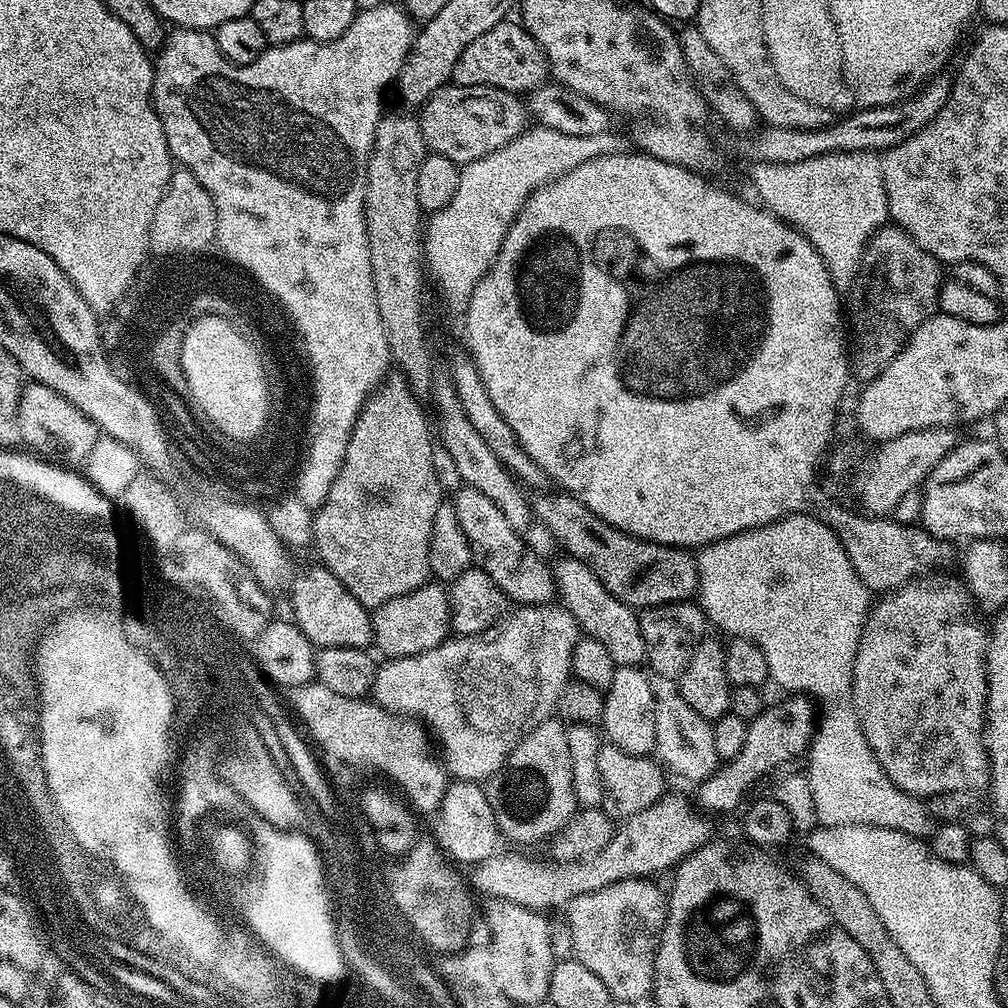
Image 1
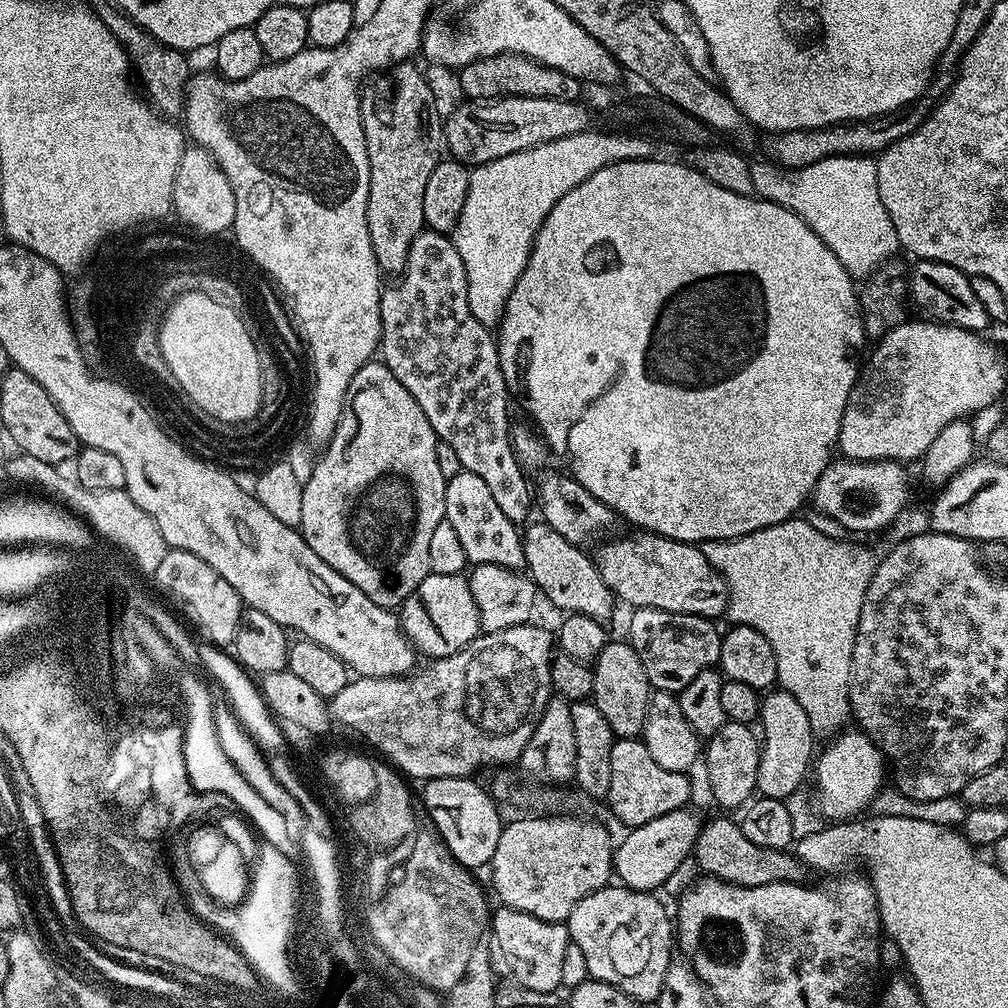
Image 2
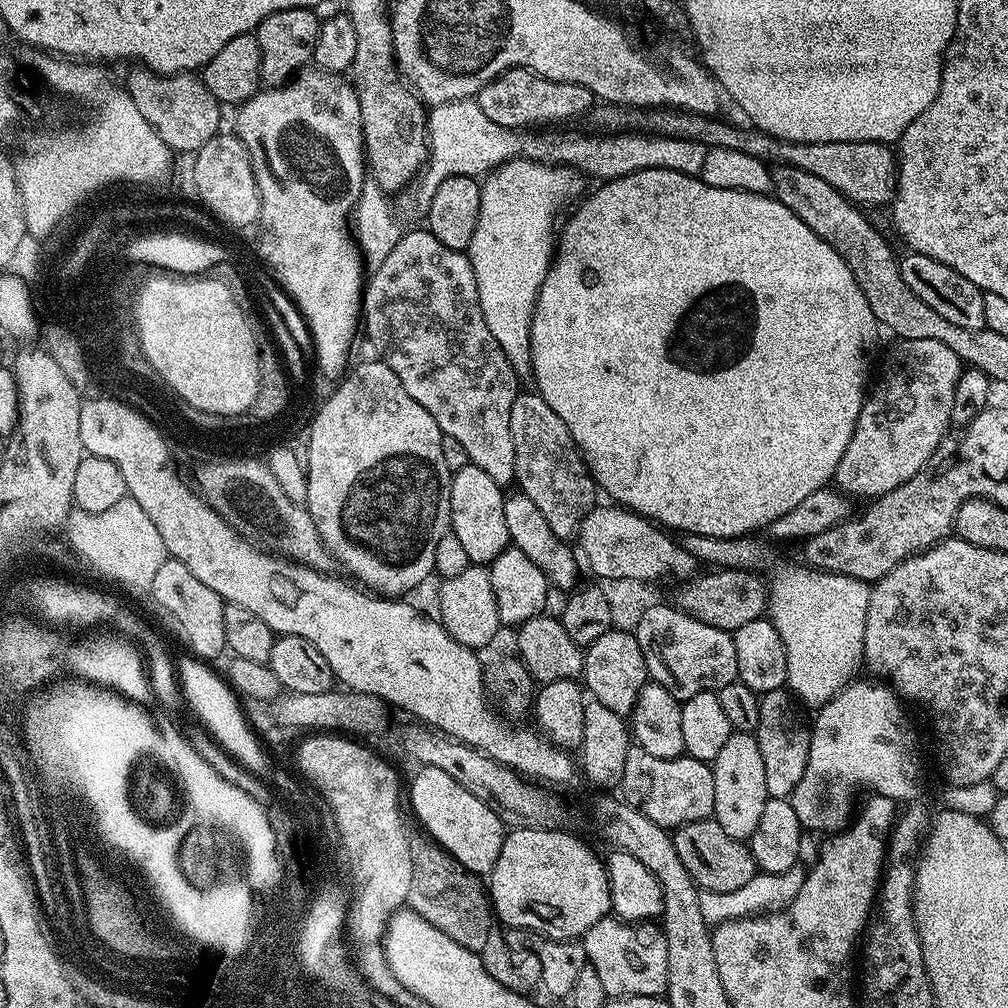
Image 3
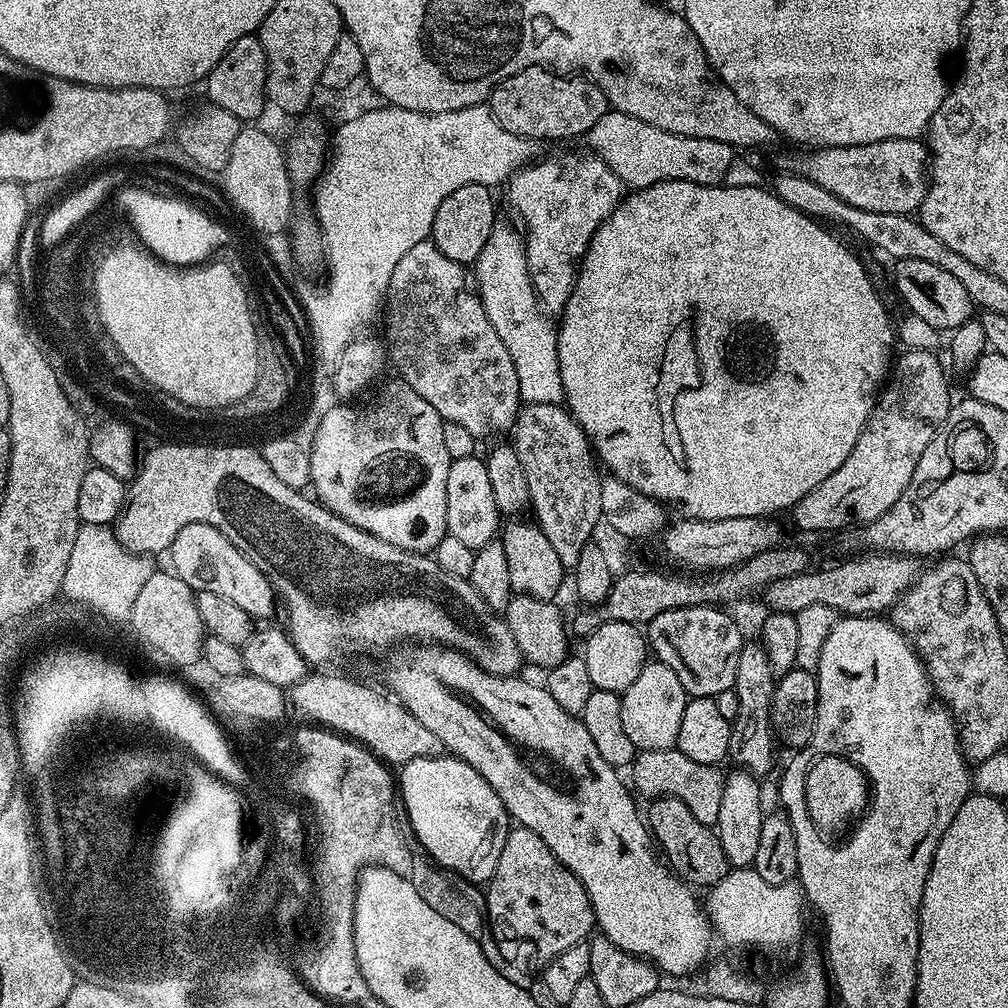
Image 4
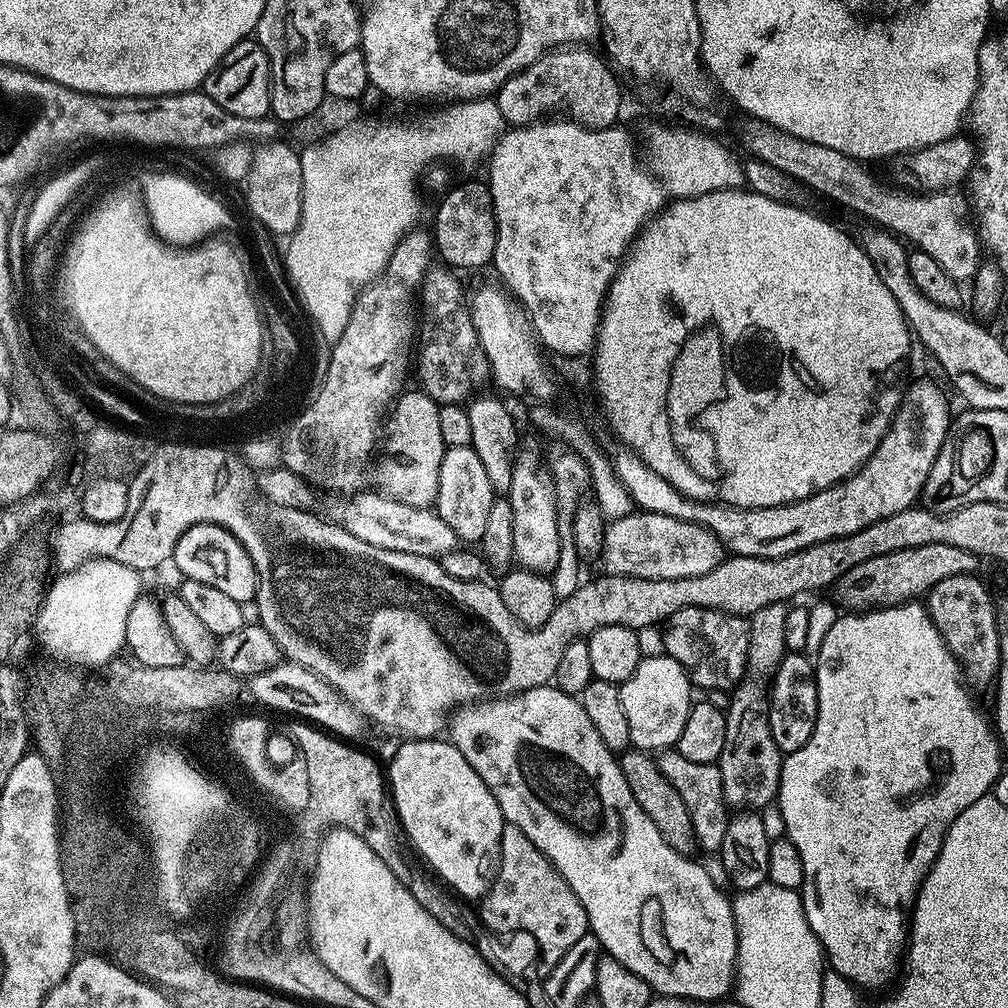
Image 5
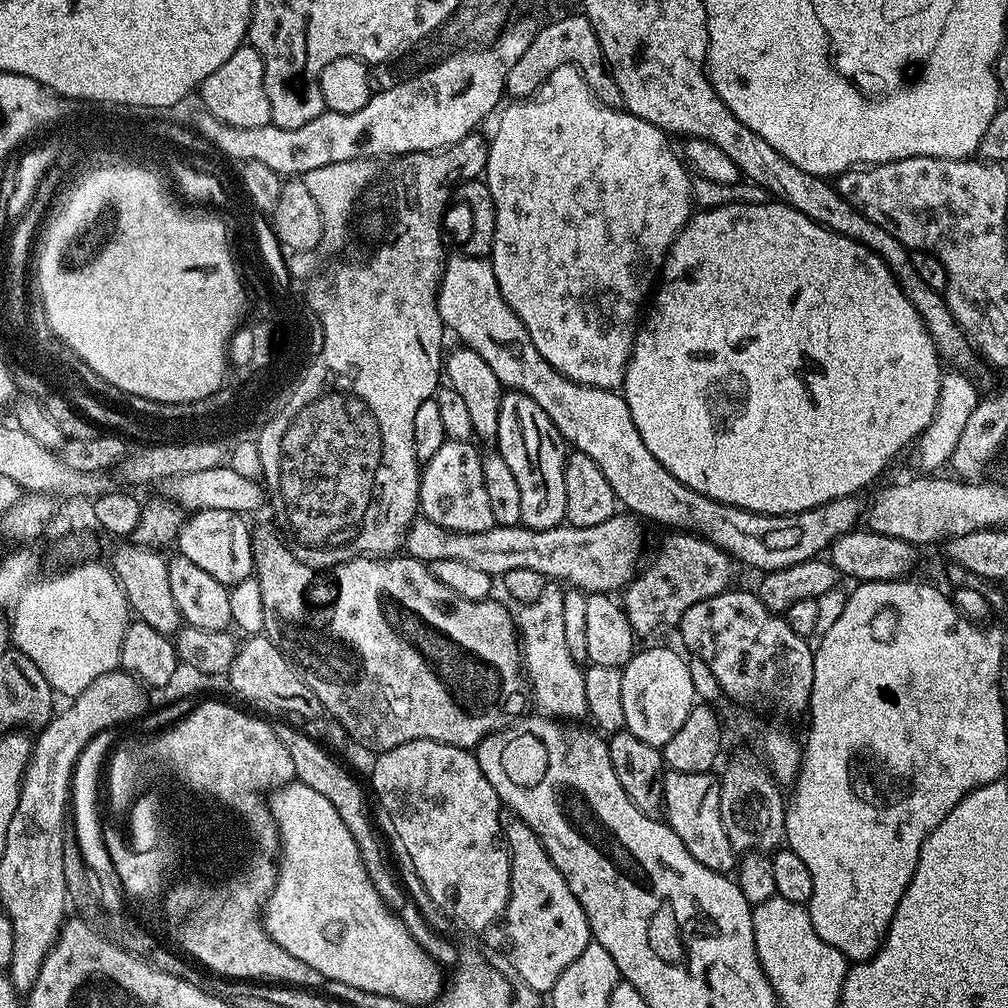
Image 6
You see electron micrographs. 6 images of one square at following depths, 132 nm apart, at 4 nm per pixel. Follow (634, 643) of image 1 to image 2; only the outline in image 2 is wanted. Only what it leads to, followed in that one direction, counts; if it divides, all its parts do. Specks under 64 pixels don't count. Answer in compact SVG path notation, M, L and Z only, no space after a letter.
M531 524L522 532L524 568L536 583L539 595L543 599L545 596L554 607L561 608L561 613L577 612L586 614L586 618L608 622L612 616L614 597L606 582L602 582L602 574L598 574L595 559L591 555L587 556L583 547L562 538L562 534L558 534L558 530L554 530L549 524Z

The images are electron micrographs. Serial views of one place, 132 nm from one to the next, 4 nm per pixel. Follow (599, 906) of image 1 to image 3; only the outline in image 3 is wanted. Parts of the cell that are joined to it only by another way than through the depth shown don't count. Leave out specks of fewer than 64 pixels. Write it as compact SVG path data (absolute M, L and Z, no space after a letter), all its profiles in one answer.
M605 918L594 922L582 937L587 963L594 966L609 997L664 996L668 991L666 938L652 922L625 922Z

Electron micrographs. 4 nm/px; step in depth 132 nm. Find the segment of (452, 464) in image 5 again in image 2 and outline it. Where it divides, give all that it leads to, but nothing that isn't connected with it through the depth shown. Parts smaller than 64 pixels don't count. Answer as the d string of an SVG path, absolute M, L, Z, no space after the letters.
M460 471L454 474L454 478L446 481L446 506L444 507L444 519L454 526L454 531L458 533L458 538L462 541L462 550L466 550L466 558L469 565L493 564L494 566L506 566L517 570L524 568L524 537L521 529L513 524L506 514L502 514L498 502L494 502L494 497L490 495L490 490L478 474Z

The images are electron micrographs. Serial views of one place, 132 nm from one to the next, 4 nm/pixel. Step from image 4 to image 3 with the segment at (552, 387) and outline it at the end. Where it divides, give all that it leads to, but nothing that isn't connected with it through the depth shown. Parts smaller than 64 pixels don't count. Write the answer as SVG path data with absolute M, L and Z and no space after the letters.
M521 158L493 168L483 177L480 186L482 206L478 206L478 226L474 226L474 238L470 238L466 255L474 270L482 318L486 318L486 326L490 326L494 342L502 346L502 354L506 354L510 366L520 378L532 375L530 330L536 299L554 255L552 215L563 206L564 199L571 194L576 178L578 172L574 168L566 168L563 164L540 164L536 160Z

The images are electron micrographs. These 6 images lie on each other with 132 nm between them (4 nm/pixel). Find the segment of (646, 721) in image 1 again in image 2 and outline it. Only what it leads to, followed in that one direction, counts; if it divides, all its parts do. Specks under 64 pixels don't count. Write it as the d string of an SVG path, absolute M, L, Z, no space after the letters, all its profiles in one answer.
M613 639L608 643L594 661L590 700L598 706L598 710L602 710L602 718L610 722L613 737L636 738L644 730L650 685L646 678L646 670L642 666L642 658L638 658L631 644L620 640Z

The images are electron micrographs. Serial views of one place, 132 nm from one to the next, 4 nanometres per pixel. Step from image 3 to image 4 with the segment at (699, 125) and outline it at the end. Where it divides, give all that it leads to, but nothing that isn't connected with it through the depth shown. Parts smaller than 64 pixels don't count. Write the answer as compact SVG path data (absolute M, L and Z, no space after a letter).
M890 138L879 140L869 144L851 144L850 146L838 146L829 148L827 146L816 146L811 150L800 150L797 156L788 156L782 166L785 173L792 173L817 183L830 194L834 194L844 203L861 208L866 211L878 211L882 214L904 215L915 213L924 196L928 192L930 183L930 153L927 143L917 138Z

